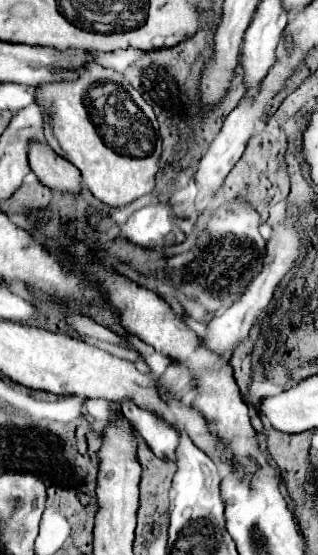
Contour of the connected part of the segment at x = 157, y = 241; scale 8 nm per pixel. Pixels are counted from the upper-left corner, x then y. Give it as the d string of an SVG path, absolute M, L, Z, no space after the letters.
M148 204L136 210L124 224L120 224L120 238L126 238L130 244L142 248L164 248L172 244L180 244L184 240L184 232L174 226L182 216L174 214L170 204Z

